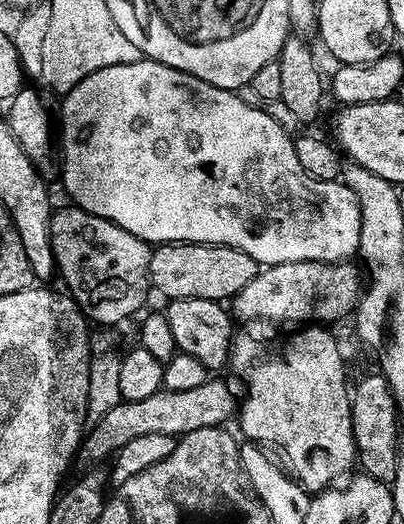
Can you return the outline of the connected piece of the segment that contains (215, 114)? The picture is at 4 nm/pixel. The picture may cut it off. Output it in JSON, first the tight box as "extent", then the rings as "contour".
{"extent":[60,60,362,267],"contour":[[[143,60],[141,62],[133,62],[132,64],[117,64],[108,68],[100,68],[93,70],[91,74],[86,75],[74,86],[69,87],[67,96],[63,102],[60,102],[60,150],[66,153],[66,171],[63,172],[62,178],[66,181],[66,190],[75,198],[77,205],[88,211],[90,214],[95,214],[101,218],[106,218],[110,222],[116,223],[120,228],[132,230],[137,238],[142,239],[147,244],[179,244],[179,243],[205,243],[216,247],[230,247],[232,249],[240,249],[252,256],[252,260],[261,264],[263,267],[282,265],[285,262],[302,262],[314,261],[325,263],[345,263],[347,260],[353,259],[358,254],[358,245],[360,244],[360,226],[362,217],[360,216],[360,204],[357,196],[343,185],[341,181],[321,182],[312,177],[306,171],[302,170],[300,161],[296,156],[296,148],[294,147],[295,139],[292,137],[291,131],[280,128],[280,124],[276,124],[276,120],[272,120],[272,116],[268,116],[268,112],[262,106],[253,106],[252,104],[244,104],[241,95],[229,94],[229,91],[219,86],[208,84],[204,80],[200,80],[196,76],[192,76],[189,70],[174,70],[170,67],[169,61],[163,60]]]}

